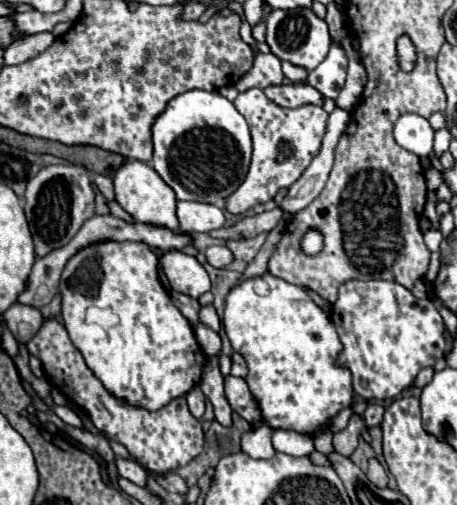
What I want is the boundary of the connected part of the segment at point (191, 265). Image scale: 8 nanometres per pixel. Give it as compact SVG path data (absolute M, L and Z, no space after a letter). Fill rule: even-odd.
M168 250L160 256L160 264L172 290L192 298L198 298L210 290L210 278L194 256L188 256L180 250Z

